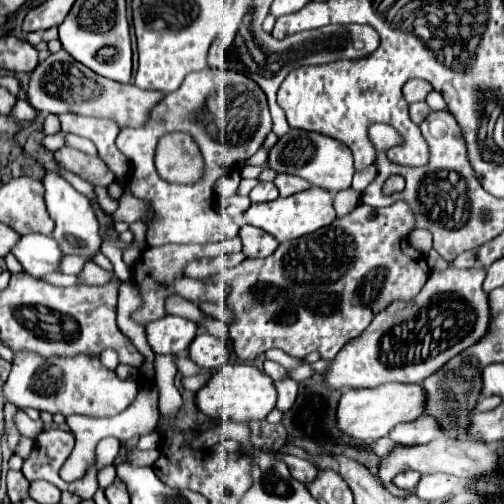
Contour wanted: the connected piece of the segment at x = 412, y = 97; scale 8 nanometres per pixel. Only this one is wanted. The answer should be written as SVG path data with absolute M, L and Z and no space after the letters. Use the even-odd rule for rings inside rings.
M407 80L405 86L403 86L403 96L411 104L411 102L417 102L417 100L423 100L429 90L433 90L433 88L425 80Z

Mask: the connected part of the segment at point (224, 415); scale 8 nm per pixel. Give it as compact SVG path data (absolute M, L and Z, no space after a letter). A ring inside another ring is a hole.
M225 364L221 370L217 370L209 382L195 392L195 406L213 418L221 420L263 420L277 402L277 390L273 388L273 380L255 366L245 364Z

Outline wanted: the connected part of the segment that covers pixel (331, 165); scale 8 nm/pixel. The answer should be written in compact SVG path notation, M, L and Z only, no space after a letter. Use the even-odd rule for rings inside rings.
M291 130L285 136L281 136L277 144L269 150L267 166L275 172L297 174L305 178L309 184L315 184L329 192L339 192L339 190L349 188L351 178L355 174L353 156L345 144L341 144L335 138L323 136L317 132L307 132L307 130Z

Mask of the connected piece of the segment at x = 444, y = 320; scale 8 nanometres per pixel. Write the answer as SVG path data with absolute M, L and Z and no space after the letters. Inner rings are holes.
M445 268L431 272L423 290L409 302L393 302L381 310L361 336L347 342L325 370L325 386L331 390L377 388L387 382L421 384L449 358L485 336L489 326L489 302L481 284L485 268Z

